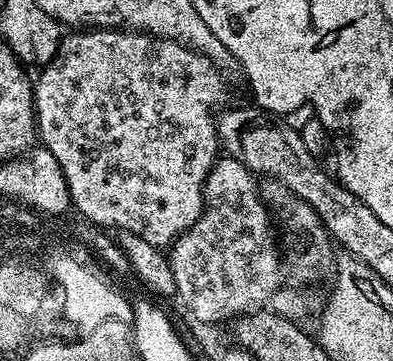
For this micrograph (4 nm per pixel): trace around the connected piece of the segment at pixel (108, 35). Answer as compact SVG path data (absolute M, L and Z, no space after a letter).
M74 30L63 35L62 45L56 58L41 69L42 72L33 81L34 86L34 119L36 121L36 136L41 147L47 148L60 162L64 170L64 178L70 190L70 203L76 209L83 221L101 226L106 230L132 231L144 238L152 246L166 250L184 235L187 230L202 217L204 197L206 195L206 180L210 171L220 159L220 141L216 123L216 111L221 109L226 100L226 80L223 69L213 64L204 54L193 52L174 40L165 40L159 36L151 36L145 32L129 30Z

